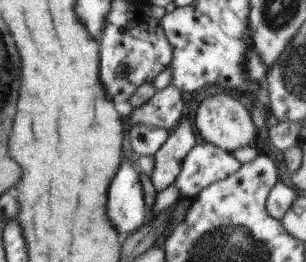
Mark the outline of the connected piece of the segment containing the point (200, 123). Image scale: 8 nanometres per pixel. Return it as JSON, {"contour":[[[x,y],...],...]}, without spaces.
{"contour":[[[216,94],[204,98],[194,116],[194,124],[204,142],[214,144],[226,152],[234,152],[240,148],[256,147],[258,130],[252,122],[248,108],[230,94]]]}

